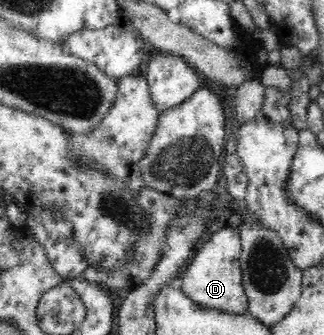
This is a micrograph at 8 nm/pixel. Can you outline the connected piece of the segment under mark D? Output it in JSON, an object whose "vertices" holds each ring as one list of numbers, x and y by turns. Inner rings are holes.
{"vertices":[[236,225,223,227,211,236,203,248,198,250,197,256,189,261,189,265,183,266,178,274,183,292,201,308,205,310,218,310,223,312,223,315,229,315,229,317,247,317,250,315,248,299,242,286,242,268,240,267,239,260,242,254,242,240,240,236,241,233]]}

